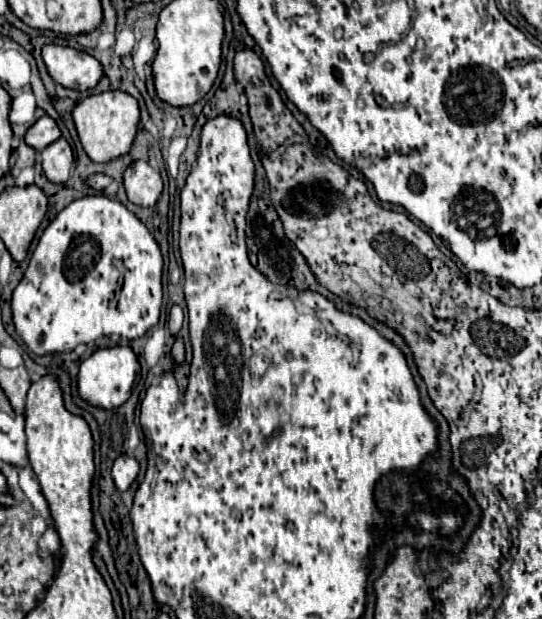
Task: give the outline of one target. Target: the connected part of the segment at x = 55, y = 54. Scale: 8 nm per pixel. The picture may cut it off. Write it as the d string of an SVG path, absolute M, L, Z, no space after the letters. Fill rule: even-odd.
M45 45L43 61L55 83L73 89L93 89L103 77L103 65L85 51L61 45Z

